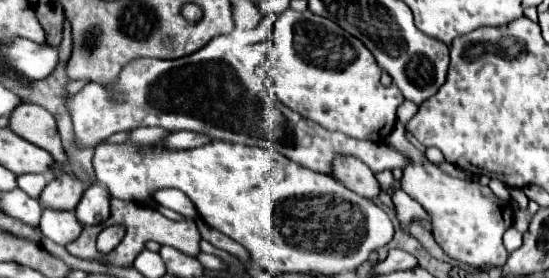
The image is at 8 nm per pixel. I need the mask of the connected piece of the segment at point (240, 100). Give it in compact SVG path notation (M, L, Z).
M218 35L214 37L206 47L202 47L200 51L188 55L188 57L180 57L180 59L172 59L172 61L164 61L164 59L134 59L128 65L124 65L118 77L118 89L122 91L122 101L120 103L112 103L108 101L108 93L102 85L98 83L88 83L84 85L76 95L72 95L66 101L68 113L72 115L74 121L74 131L76 131L76 141L80 147L96 147L98 143L102 143L106 137L120 133L120 131L130 131L136 127L162 127L166 131L194 131L194 133L202 133L208 135L212 139L220 139L220 141L228 141L228 143L242 143L242 145L260 145L266 149L274 149L278 153L282 153L284 157L314 169L318 173L332 173L332 165L336 157L356 157L360 161L364 161L374 173L380 173L384 169L394 169L398 167L397 163L401 163L401 170L408 164L408 159L382 143L372 143L372 141L358 141L352 137L346 137L342 133L332 133L322 129L320 125L302 119L298 113L290 111L286 105L278 103L276 97L266 89L264 85L258 81L256 75L248 73L244 69L244 65L232 55L232 41L228 39L232 35Z

